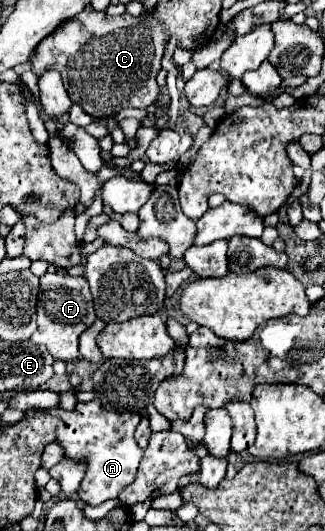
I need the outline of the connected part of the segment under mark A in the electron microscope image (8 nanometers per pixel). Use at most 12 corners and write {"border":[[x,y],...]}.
{"border":[[98,399],[52,407],[64,457],[86,465],[84,503],[114,499],[144,455],[138,413]]}

